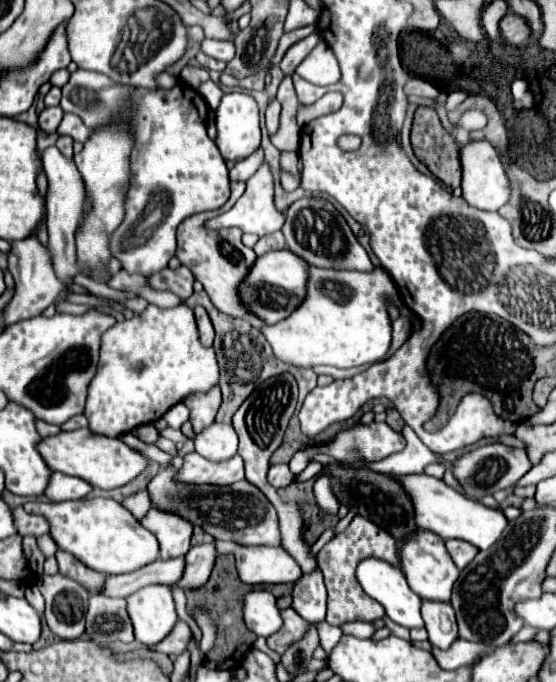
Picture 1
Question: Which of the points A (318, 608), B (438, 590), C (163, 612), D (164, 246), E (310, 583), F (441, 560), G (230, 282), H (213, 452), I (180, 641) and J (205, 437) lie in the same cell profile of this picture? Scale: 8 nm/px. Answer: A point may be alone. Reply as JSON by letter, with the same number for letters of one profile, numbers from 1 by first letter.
{"A":1,"B":2,"C":3,"D":4,"E":1,"F":2,"G":5,"H":6,"I":7,"J":6}

